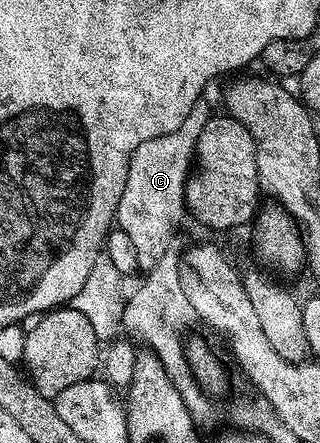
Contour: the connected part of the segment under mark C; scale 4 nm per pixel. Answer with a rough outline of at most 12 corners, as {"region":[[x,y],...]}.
{"region":[[194,140],[138,146],[116,222],[146,274],[186,213]]}

